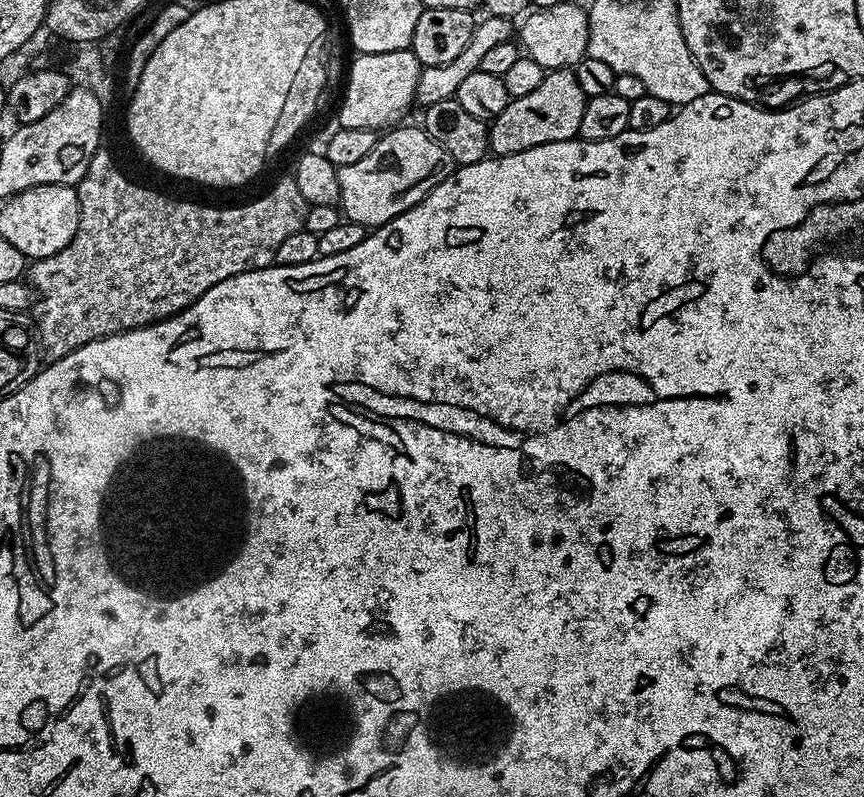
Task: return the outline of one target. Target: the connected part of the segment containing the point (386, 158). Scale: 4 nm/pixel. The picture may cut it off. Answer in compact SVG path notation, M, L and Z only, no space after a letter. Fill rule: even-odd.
M396 126L385 131L377 139L374 150L370 150L370 154L366 154L366 158L354 162L351 166L338 168L339 207L347 219L358 222L363 228L369 230L379 228L381 224L390 222L398 214L410 210L415 204L422 202L422 198L426 198L426 194L430 194L430 190L434 190L434 186L438 186L454 171L450 154L446 154L446 150L442 150L442 146L438 146L438 142L434 142L434 138L427 136L423 127L404 127Z

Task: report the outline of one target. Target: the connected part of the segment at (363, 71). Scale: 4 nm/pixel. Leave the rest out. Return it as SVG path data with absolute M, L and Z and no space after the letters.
M407 48L386 54L360 54L355 58L357 60L348 72L348 89L340 104L339 127L384 130L399 125L408 107L416 104L416 87L421 70L418 58Z

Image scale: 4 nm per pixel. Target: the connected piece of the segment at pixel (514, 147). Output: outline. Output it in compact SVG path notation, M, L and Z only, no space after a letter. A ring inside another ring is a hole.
M572 68L545 71L542 86L530 94L509 99L506 110L491 121L488 147L495 155L509 156L534 146L577 139L582 126L582 110L586 110L587 101L588 97L582 86L578 86L578 78Z

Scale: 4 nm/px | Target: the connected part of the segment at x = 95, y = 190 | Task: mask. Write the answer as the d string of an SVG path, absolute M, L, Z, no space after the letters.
M101 150L90 158L90 166L87 174L82 177L80 183L75 185L80 203L80 217L78 218L78 230L74 238L58 254L47 256L35 261L30 268L32 280L30 287L34 293L34 309L36 308L36 328L40 331L39 347L42 349L42 356L45 361L60 360L66 354L78 350L95 340L101 340L107 336L113 336L119 332L129 332L135 328L145 328L148 324L157 324L159 320L169 320L182 310L186 310L195 300L202 298L210 286L218 286L218 282L226 282L226 278L234 278L238 274L253 272L259 268L271 268L276 264L276 251L288 235L301 231L304 226L304 219L308 213L308 204L298 191L298 186L292 181L291 175L284 174L284 177L269 190L265 196L252 200L249 204L240 204L237 208L211 208L208 204L195 204L192 200L175 200L172 196L163 196L152 188L143 188L132 180L127 180L120 173L118 165L112 161L112 156L107 150Z

